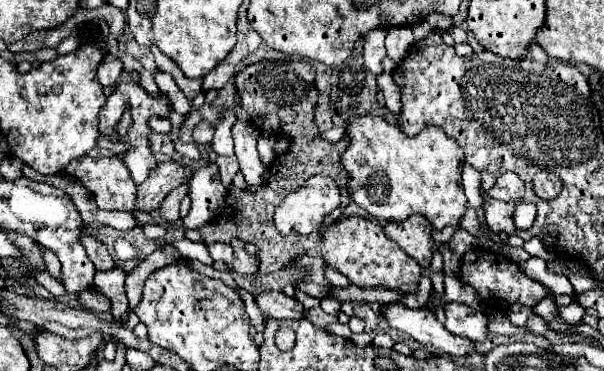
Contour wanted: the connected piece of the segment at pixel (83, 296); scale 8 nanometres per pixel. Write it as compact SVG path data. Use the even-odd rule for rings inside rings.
M88 287L88 289L80 291L80 293L78 293L78 301L80 301L82 309L86 309L86 311L96 311L96 313L106 313L106 311L110 311L110 307L112 307L110 299L108 299L106 295L102 295L100 291L96 291L94 287Z

